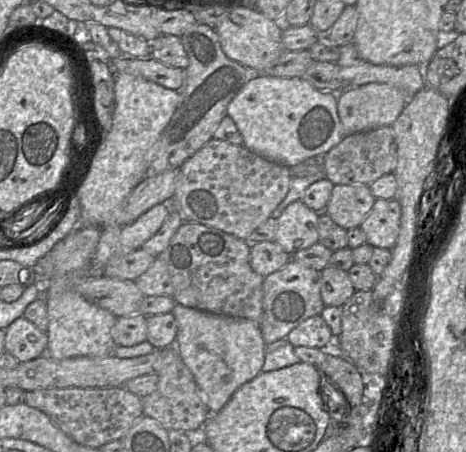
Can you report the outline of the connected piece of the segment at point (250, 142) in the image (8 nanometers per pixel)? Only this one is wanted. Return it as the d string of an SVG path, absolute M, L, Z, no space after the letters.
M251 73L250 78L228 104L226 115L236 124L243 137L243 145L248 150L289 168L312 156L325 155L345 137L338 116L337 98L336 93L320 91L303 78L280 78Z

